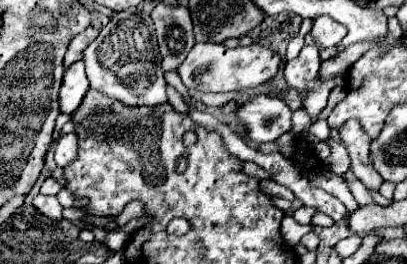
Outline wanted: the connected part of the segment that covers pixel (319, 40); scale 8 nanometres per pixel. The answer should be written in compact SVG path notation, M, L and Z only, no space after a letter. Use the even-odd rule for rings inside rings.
M317 17L317 19L313 19L311 37L313 37L313 43L319 49L327 49L327 47L337 45L345 37L345 33L347 33L347 29L341 23L333 21L331 17Z

